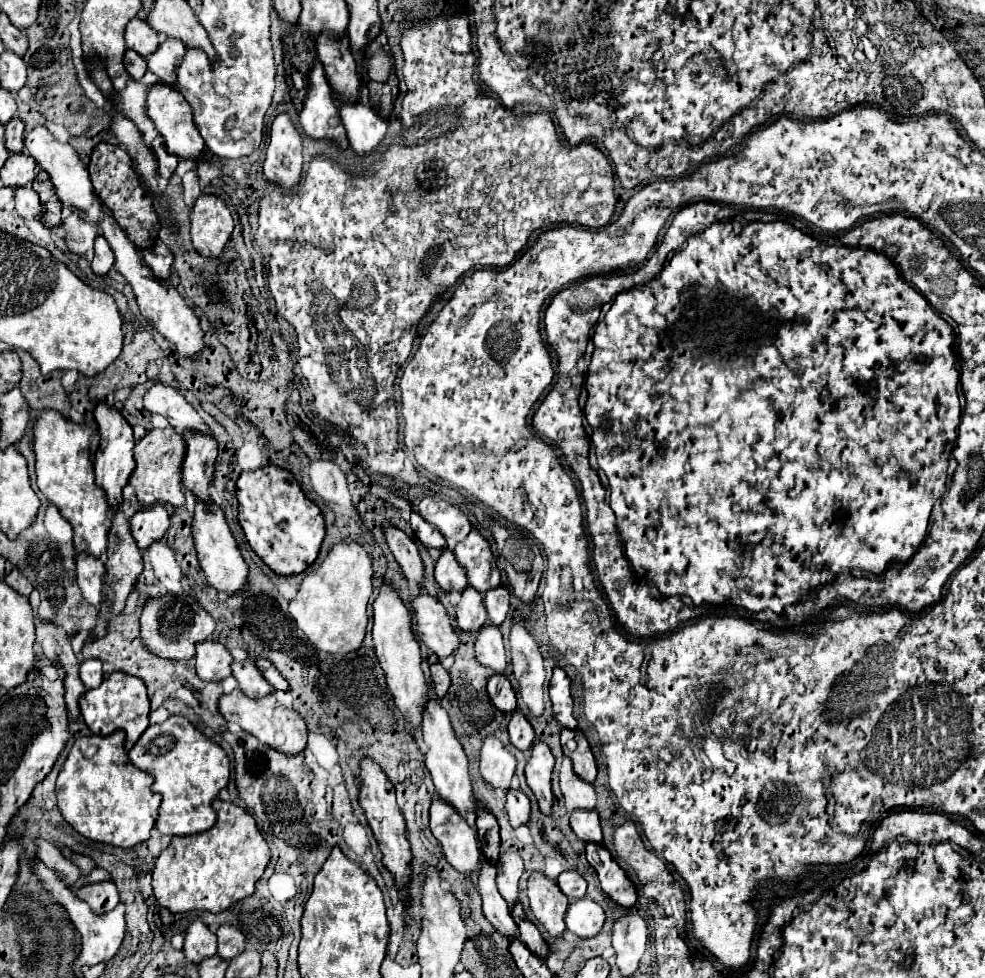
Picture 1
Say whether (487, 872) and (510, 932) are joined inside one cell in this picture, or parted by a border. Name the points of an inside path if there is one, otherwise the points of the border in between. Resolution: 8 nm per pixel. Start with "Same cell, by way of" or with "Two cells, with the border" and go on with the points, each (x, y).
Same cell, by way of (497, 902)

